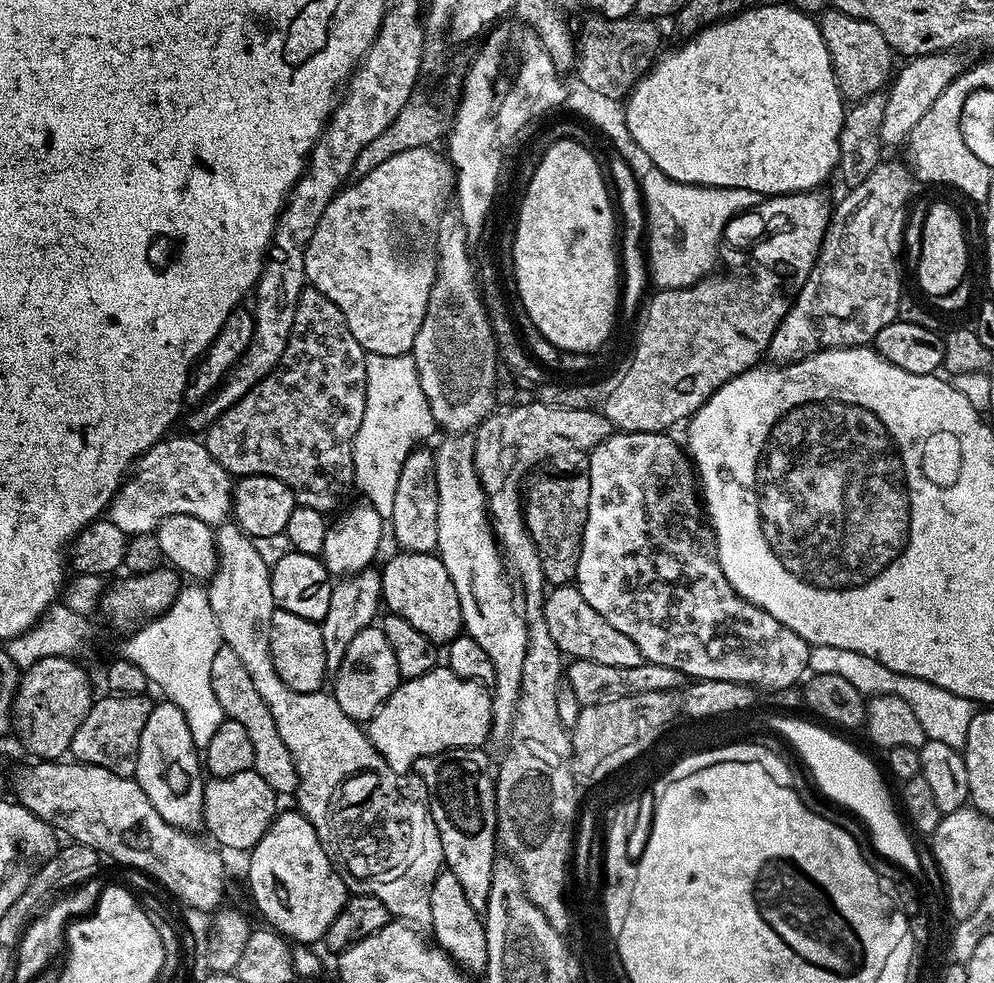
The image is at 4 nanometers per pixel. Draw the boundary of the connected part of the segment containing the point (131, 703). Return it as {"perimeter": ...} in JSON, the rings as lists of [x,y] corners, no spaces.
{"perimeter":[[[104,694],[101,700],[99,697],[93,703],[90,714],[86,714],[86,722],[78,726],[78,734],[74,734],[70,749],[71,759],[82,764],[102,766],[119,776],[135,777],[142,726],[146,726],[146,718],[153,706],[153,701],[148,699],[147,695]]]}

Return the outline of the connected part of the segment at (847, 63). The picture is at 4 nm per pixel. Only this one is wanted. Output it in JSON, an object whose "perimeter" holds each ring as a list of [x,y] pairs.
{"perimeter":[[[831,10],[825,11],[819,17],[818,23],[822,38],[828,44],[830,62],[834,66],[836,81],[845,101],[864,100],[870,94],[881,91],[889,83],[894,72],[894,53],[878,26],[862,18]]]}

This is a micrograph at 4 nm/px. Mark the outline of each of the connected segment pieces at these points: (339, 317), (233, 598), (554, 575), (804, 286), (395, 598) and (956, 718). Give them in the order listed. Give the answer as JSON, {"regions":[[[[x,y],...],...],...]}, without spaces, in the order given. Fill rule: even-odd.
{"regions":[[[[308,286],[298,298],[294,326],[290,330],[290,338],[286,342],[284,356],[278,362],[276,369],[266,378],[262,378],[262,382],[258,382],[258,386],[254,386],[254,390],[250,390],[241,400],[234,402],[234,406],[230,406],[230,410],[223,412],[213,424],[208,425],[203,442],[210,450],[212,457],[233,477],[269,476],[278,478],[278,482],[286,482],[286,486],[290,486],[297,505],[310,506],[314,510],[328,514],[331,513],[331,508],[339,509],[345,503],[344,495],[350,490],[353,491],[354,488],[356,478],[354,438],[358,434],[358,426],[362,426],[362,410],[366,410],[366,353],[364,348],[358,342],[358,338],[354,338],[354,334],[350,334],[350,326],[346,326],[346,318],[342,314],[342,310],[338,310],[338,306],[334,302],[330,302],[330,298],[326,298],[326,294],[322,294],[317,288]]],[[[225,522],[215,529],[216,537],[216,572],[207,581],[206,591],[210,598],[210,610],[214,610],[214,618],[218,622],[218,630],[223,647],[234,650],[234,654],[238,654],[238,659],[241,660],[242,666],[246,666],[246,674],[250,674],[250,679],[254,681],[254,687],[258,689],[258,695],[262,697],[262,702],[266,702],[266,706],[270,710],[270,714],[274,714],[274,726],[278,726],[278,734],[282,734],[282,742],[286,742],[286,750],[290,750],[290,758],[294,758],[294,766],[296,767],[296,790],[294,793],[295,807],[298,809],[301,817],[308,821],[308,827],[314,830],[316,842],[322,846],[325,857],[332,863],[335,875],[339,876],[342,883],[347,886],[349,893],[358,896],[373,896],[378,898],[378,902],[382,902],[386,906],[389,917],[395,918],[400,922],[407,922],[412,926],[428,926],[430,925],[430,890],[434,886],[434,878],[438,878],[438,874],[445,867],[444,855],[442,854],[442,838],[438,834],[438,826],[432,817],[430,810],[430,797],[428,788],[423,780],[413,779],[412,788],[404,781],[405,777],[401,773],[394,771],[382,758],[382,754],[378,754],[378,750],[374,750],[374,746],[368,741],[367,731],[357,721],[351,720],[348,715],[343,712],[342,706],[338,706],[338,702],[331,694],[321,694],[320,692],[299,692],[298,690],[290,690],[290,686],[286,686],[286,682],[282,682],[282,678],[278,678],[278,670],[274,670],[274,662],[270,658],[270,618],[276,613],[277,607],[274,602],[274,594],[272,593],[272,578],[270,575],[269,561],[264,561],[264,556],[259,552],[257,545],[254,543],[251,536],[240,529],[240,525],[235,522]],[[359,772],[376,772],[376,776],[356,776]]],[[[587,475],[580,476],[544,476],[529,486],[523,493],[522,507],[524,521],[530,538],[538,550],[542,562],[542,574],[549,585],[572,584],[578,570],[578,557],[582,555],[582,534],[586,530],[586,514],[590,514],[590,482]]],[[[885,159],[857,188],[849,188],[843,194],[840,205],[832,210],[832,219],[820,247],[820,257],[810,274],[799,285],[800,293],[789,303],[788,313],[776,328],[774,338],[766,353],[773,365],[793,364],[815,352],[828,348],[859,348],[875,341],[882,326],[892,324],[901,315],[900,291],[904,280],[900,277],[900,235],[904,232],[904,219],[908,216],[908,199],[912,196],[914,177],[907,163]]],[[[430,552],[395,553],[388,560],[388,565],[380,572],[380,594],[382,604],[391,615],[406,618],[414,630],[426,634],[437,646],[447,646],[451,640],[464,632],[462,622],[462,605],[458,602],[458,590],[454,590],[454,582],[450,582],[450,574],[446,574],[446,566],[442,566],[439,555]]],[[[815,646],[808,654],[808,672],[812,674],[838,674],[838,678],[846,678],[854,690],[864,697],[871,698],[881,694],[891,694],[902,698],[922,725],[925,737],[938,742],[946,742],[946,746],[963,749],[966,734],[970,730],[970,722],[978,711],[973,701],[962,698],[958,694],[950,694],[950,690],[942,690],[925,680],[913,676],[903,676],[878,662],[874,658],[866,658],[866,654],[858,654],[854,650],[838,650],[838,646]]]]}

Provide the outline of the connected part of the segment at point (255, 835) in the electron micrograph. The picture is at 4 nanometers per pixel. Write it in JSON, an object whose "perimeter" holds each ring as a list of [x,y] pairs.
{"perimeter":[[[254,770],[221,780],[209,779],[204,786],[203,827],[208,828],[209,834],[217,840],[215,843],[221,849],[233,848],[236,852],[247,853],[268,833],[269,826],[276,819],[276,800],[278,801],[278,793],[266,786],[266,778]]]}

